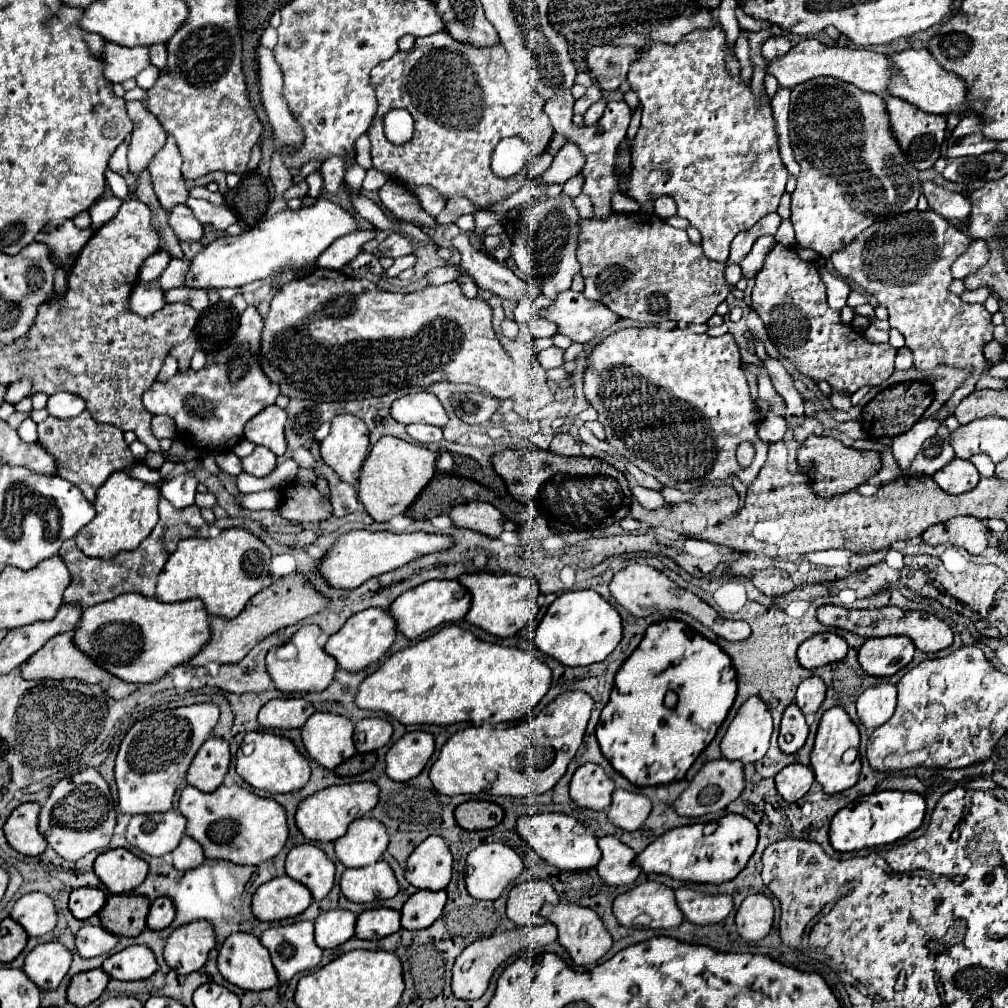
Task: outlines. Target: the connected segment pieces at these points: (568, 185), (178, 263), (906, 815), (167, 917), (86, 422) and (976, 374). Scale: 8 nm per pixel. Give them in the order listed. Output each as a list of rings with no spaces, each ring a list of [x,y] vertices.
[[[575,176],[575,178],[571,178],[571,180],[567,180],[563,184],[563,194],[579,196],[581,194],[581,186],[583,186],[583,176]]]
[[[171,258],[167,270],[161,272],[161,276],[155,280],[163,290],[175,288],[175,286],[185,286],[185,274],[189,272],[189,262],[187,260],[177,260]]]
[[[883,790],[873,796],[865,796],[861,800],[851,802],[849,806],[841,808],[833,820],[831,820],[831,846],[839,852],[853,852],[853,850],[863,850],[863,848],[875,848],[875,846],[885,846],[893,844],[907,834],[915,832],[923,818],[925,818],[925,798],[913,792],[899,792],[899,790]]]
[[[155,898],[151,902],[149,914],[147,914],[147,928],[149,930],[163,930],[171,924],[175,918],[175,906],[169,898]]]
[[[87,410],[69,420],[49,416],[39,424],[39,442],[55,456],[59,476],[75,484],[89,502],[95,500],[97,488],[109,478],[111,472],[129,470],[129,466],[135,462],[127,442],[123,440],[123,432],[117,426],[95,422]]]
[[[911,210],[875,222],[845,250],[829,258],[843,278],[857,282],[879,306],[889,310],[889,324],[905,336],[905,346],[913,350],[913,366],[917,370],[933,370],[937,366],[969,370],[965,382],[943,404],[947,416],[957,410],[955,406],[975,390],[977,380],[985,374],[983,348],[993,340],[995,328],[983,304],[967,304],[949,290],[953,282],[951,266],[967,248],[969,238],[945,218],[931,210]]]

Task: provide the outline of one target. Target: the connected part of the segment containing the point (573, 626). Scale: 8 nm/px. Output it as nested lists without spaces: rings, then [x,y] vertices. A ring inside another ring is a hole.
[[[565,592],[545,612],[535,632],[539,650],[555,658],[563,666],[589,666],[607,658],[621,642],[621,618],[617,610],[607,604],[597,592]]]

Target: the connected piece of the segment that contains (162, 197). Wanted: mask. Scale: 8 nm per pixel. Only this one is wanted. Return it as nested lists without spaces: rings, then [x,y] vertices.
[[[171,136],[167,138],[165,146],[153,156],[149,174],[155,194],[165,210],[171,210],[175,204],[183,204],[189,198],[185,180],[181,176],[181,156]]]

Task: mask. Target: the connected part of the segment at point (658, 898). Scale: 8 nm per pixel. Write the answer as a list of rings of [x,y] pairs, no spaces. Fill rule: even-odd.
[[[643,882],[639,886],[619,894],[613,902],[613,914],[615,914],[617,922],[621,922],[621,926],[631,926],[631,920],[639,914],[651,916],[651,928],[677,928],[683,922],[683,914],[677,908],[673,890],[659,882]]]

